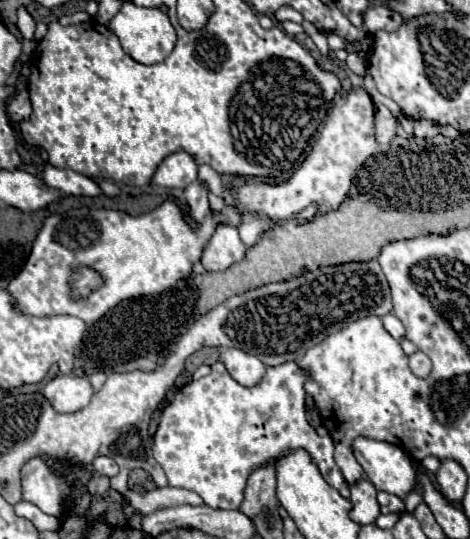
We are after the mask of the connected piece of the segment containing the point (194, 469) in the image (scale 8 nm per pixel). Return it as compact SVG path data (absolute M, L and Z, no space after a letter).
M218 361L212 365L212 373L184 385L168 403L162 411L156 435L154 435L154 445L152 445L152 455L154 459L162 465L168 483L172 487L182 487L198 493L202 501L212 507L212 509L240 509L240 503L244 499L244 487L250 477L250 473L258 467L264 467L268 463L276 463L280 457L286 457L290 451L304 449L312 457L312 463L318 467L322 473L324 481L338 489L342 497L350 497L348 483L344 481L338 465L334 463L334 443L332 439L322 439L306 421L306 391L304 391L304 381L306 375L302 369L294 363L282 363L278 367L268 367L264 379L254 385L254 387L242 387L236 383L226 367Z

